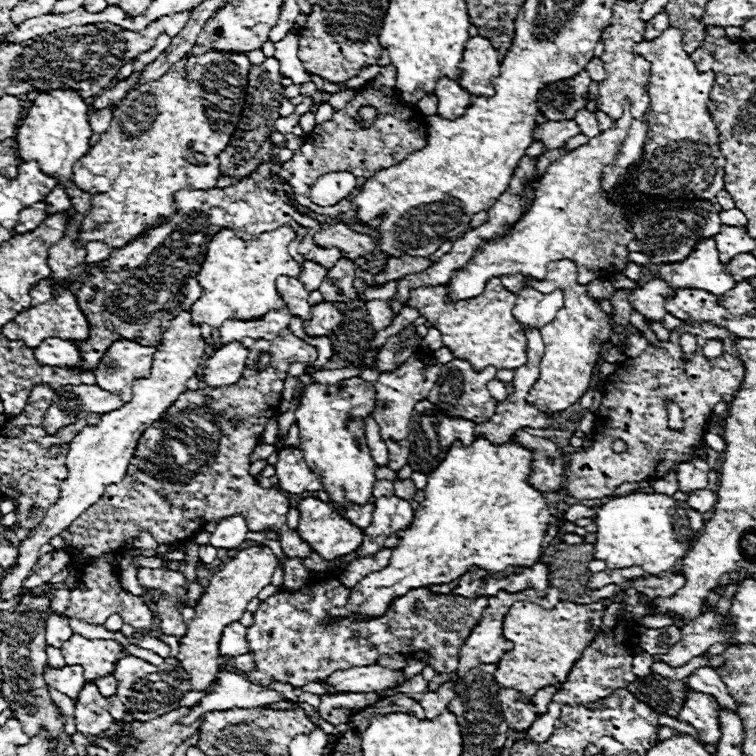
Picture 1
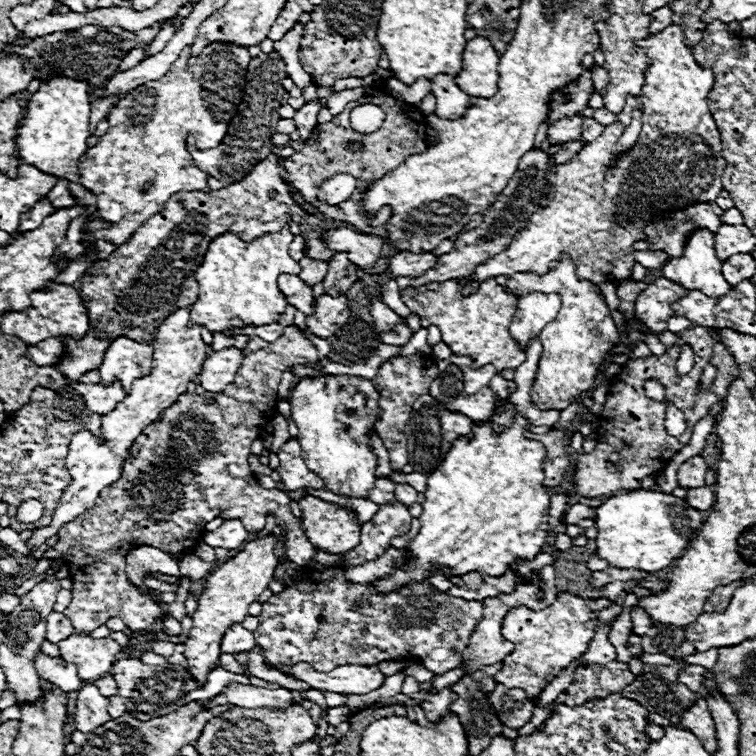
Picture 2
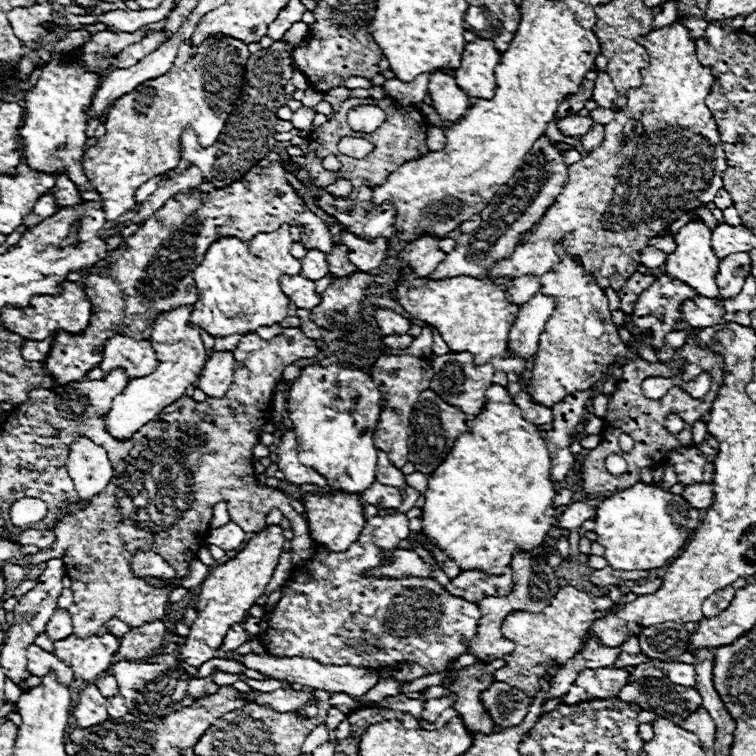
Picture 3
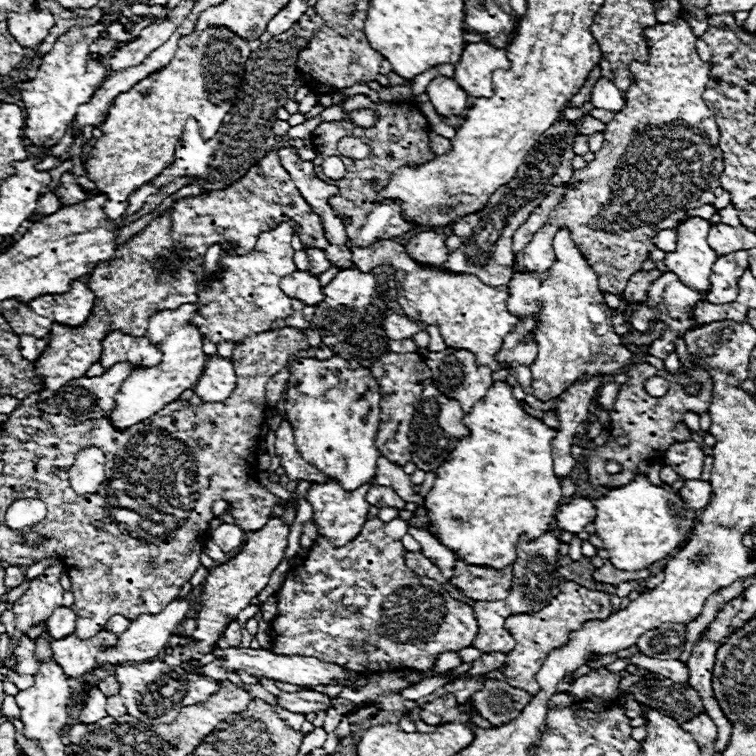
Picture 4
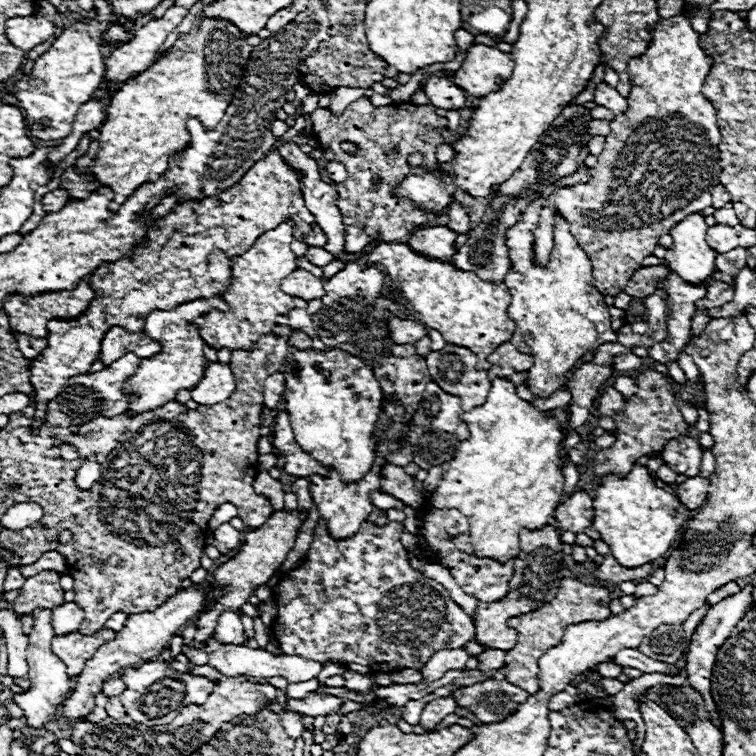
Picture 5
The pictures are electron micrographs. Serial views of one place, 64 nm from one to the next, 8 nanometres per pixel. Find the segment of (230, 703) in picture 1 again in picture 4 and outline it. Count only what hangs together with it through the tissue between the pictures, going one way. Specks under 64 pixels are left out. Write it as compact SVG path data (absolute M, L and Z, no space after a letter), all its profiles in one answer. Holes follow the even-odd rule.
M306 690L306 692L280 692L278 704L294 714L308 714L308 712L320 712L326 708L332 708L332 700L320 692Z

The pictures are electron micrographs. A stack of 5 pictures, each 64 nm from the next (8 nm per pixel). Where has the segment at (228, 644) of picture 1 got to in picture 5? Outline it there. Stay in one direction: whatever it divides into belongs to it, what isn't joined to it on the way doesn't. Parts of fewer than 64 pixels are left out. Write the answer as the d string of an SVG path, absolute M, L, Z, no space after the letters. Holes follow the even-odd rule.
M226 610L226 612L220 616L218 628L216 628L216 632L214 632L214 638L216 638L218 642L224 642L224 644L242 644L242 642L244 642L242 622L240 622L240 618L238 618L236 612Z

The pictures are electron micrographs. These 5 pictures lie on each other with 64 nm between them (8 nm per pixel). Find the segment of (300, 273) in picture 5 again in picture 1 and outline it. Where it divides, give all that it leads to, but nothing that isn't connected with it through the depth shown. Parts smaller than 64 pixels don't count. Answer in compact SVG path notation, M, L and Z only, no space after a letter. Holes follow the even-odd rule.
M280 276L276 280L278 294L284 298L286 308L292 312L292 316L298 316L302 320L310 318L310 304L308 304L308 290L298 282L298 278Z

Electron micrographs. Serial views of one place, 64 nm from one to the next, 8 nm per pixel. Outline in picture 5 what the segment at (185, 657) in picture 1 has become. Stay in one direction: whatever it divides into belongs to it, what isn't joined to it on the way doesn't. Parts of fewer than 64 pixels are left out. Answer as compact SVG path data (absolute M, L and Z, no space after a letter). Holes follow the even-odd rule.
M274 512L268 522L256 530L250 530L244 538L244 544L240 548L240 552L230 558L226 564L218 566L212 572L212 586L224 586L222 596L218 600L214 600L214 592L212 598L208 598L208 610L204 614L200 614L200 618L196 618L196 638L192 642L194 648L204 648L206 640L214 636L214 630L218 626L218 616L224 610L240 610L242 604L248 602L248 598L254 594L254 590L258 586L264 586L268 582L270 576L274 576L274 572L282 566L282 562L286 560L286 554L294 548L294 540L296 540L296 532L298 528L304 524L306 516L302 512Z

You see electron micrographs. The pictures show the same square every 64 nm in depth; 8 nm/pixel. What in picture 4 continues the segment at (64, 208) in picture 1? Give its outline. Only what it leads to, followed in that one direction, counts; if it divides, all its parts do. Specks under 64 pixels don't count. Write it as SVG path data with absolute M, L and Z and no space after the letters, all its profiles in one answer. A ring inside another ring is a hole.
M70 172L62 174L60 184L58 184L58 188L54 192L60 196L60 202L64 202L64 204L76 204L76 202L88 198L86 192L76 184L76 180L74 180L74 176Z

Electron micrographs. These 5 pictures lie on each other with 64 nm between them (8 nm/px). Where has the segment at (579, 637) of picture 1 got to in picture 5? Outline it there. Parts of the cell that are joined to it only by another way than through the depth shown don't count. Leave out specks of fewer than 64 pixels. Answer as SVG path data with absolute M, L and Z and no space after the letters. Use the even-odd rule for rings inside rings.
M564 578L560 592L556 594L556 598L548 604L544 604L540 610L536 612L528 612L528 614L520 614L516 618L508 620L508 626L518 630L518 642L512 650L506 652L506 662L502 668L492 670L490 678L494 680L508 680L514 686L520 686L522 690L526 690L528 694L536 694L538 692L538 658L552 646L558 646L564 638L564 630L570 624L580 624L586 620L606 620L612 616L610 612L610 592L606 588L598 588L598 586L586 586L582 582L578 582L576 578Z

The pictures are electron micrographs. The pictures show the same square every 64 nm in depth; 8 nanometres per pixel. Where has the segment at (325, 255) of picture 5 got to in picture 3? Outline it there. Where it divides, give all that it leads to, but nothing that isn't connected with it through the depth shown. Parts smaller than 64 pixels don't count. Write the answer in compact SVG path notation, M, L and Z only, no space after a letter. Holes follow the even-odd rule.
M308 250L308 254L300 260L300 264L302 264L300 274L304 274L304 278L308 278L308 280L316 282L328 274L328 262L326 262L324 254L318 250Z

